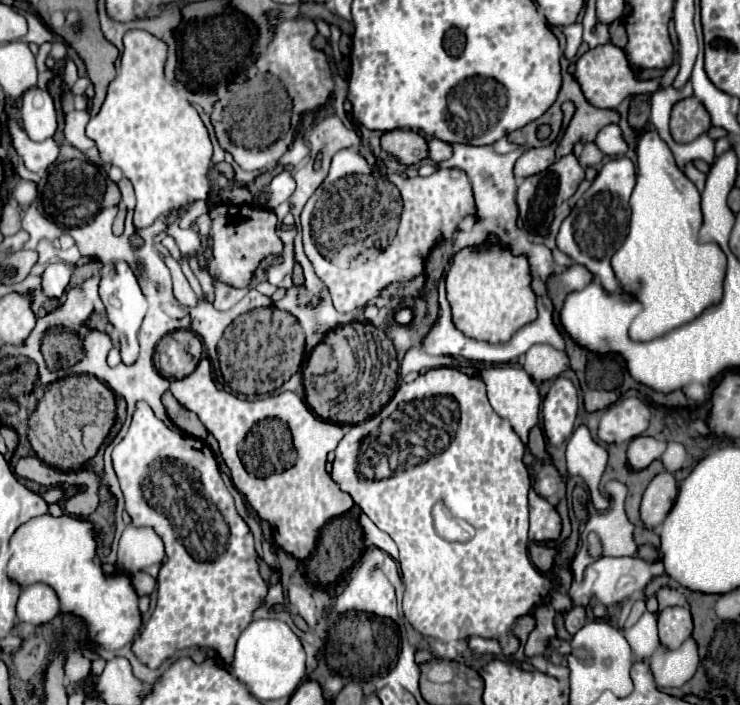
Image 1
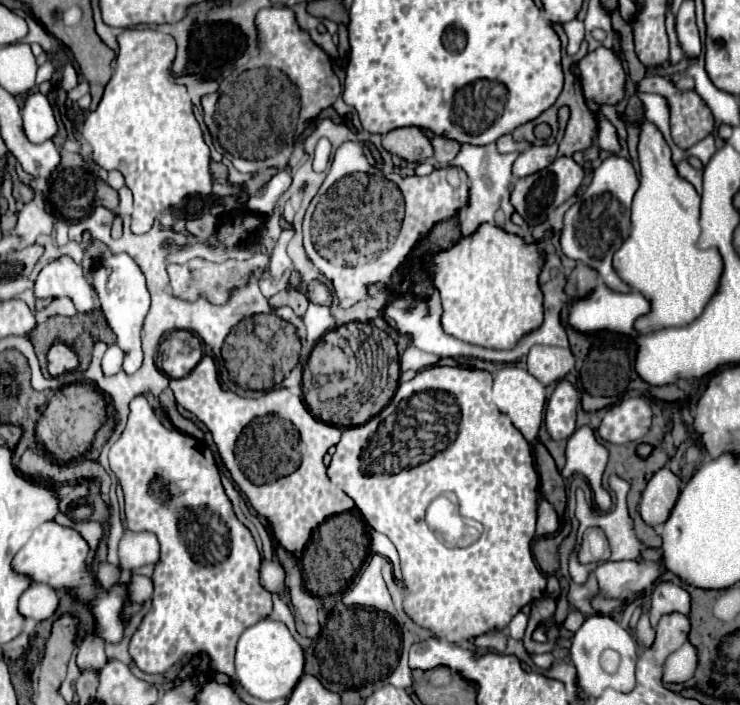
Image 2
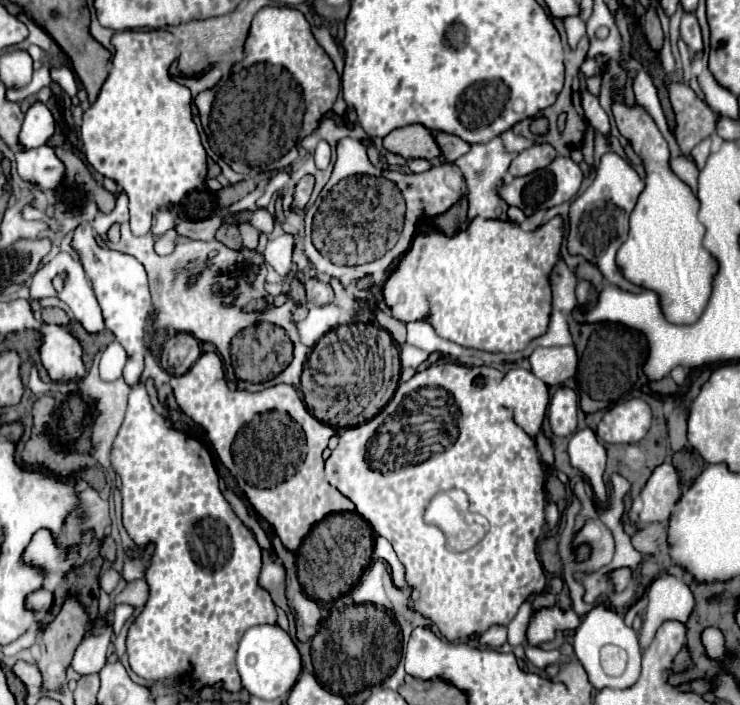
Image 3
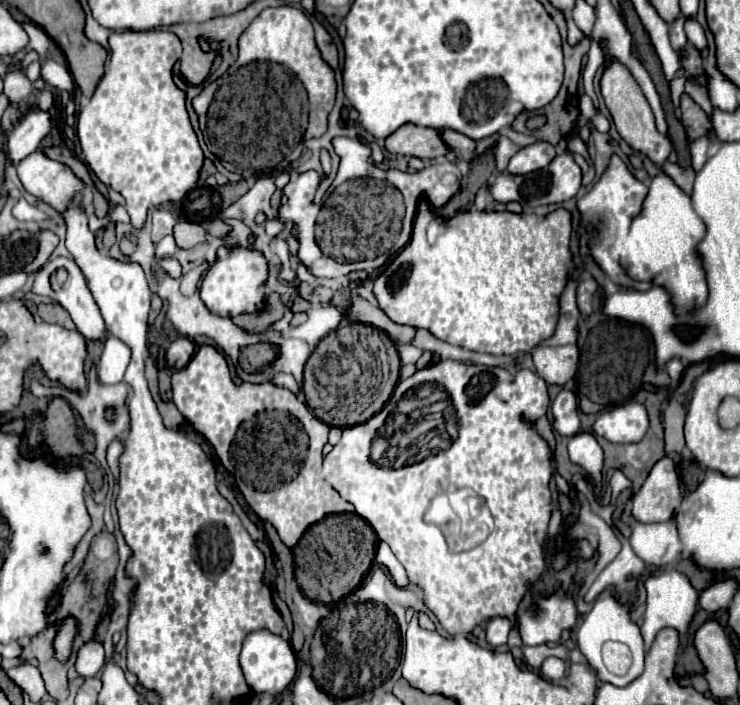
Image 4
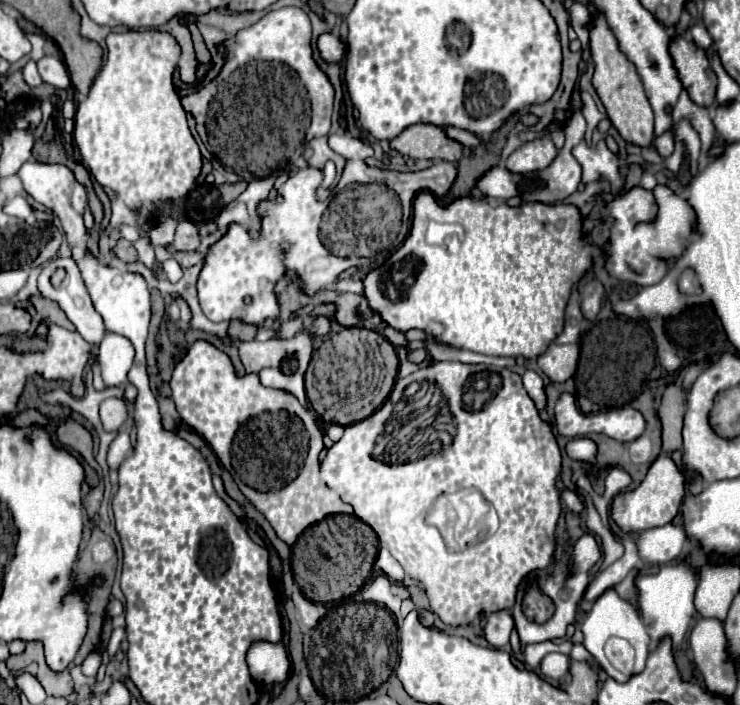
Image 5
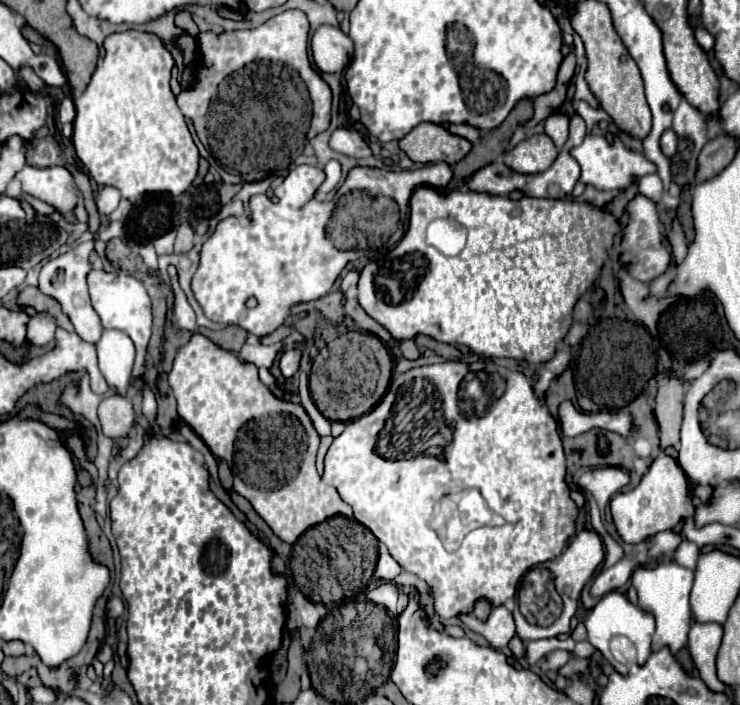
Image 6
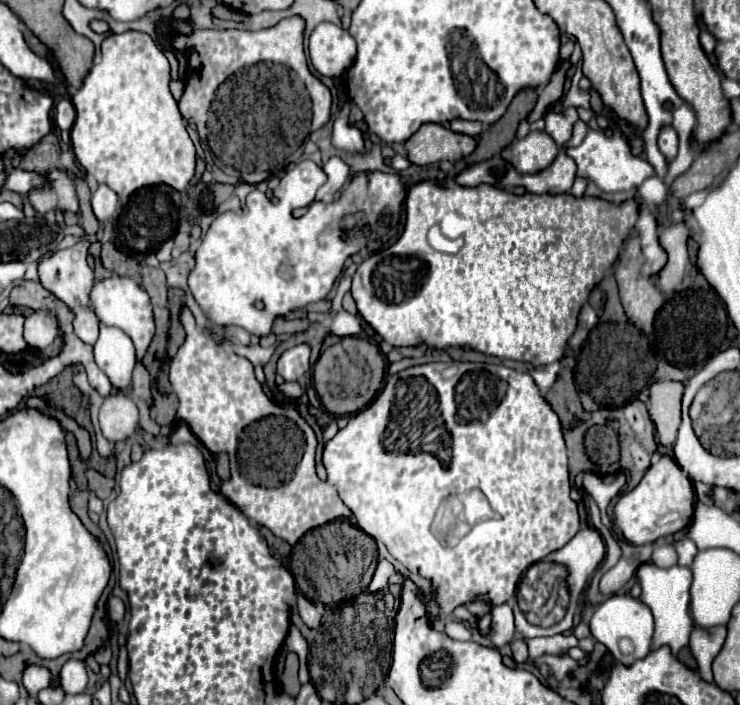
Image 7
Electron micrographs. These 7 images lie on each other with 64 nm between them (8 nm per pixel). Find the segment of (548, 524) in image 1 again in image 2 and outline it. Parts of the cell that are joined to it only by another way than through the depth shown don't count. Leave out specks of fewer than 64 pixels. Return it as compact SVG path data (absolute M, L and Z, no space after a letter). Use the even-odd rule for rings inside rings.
M542 498L540 500L540 516L538 516L538 526L536 526L536 534L538 536L546 536L558 530L558 516L554 512L554 508Z

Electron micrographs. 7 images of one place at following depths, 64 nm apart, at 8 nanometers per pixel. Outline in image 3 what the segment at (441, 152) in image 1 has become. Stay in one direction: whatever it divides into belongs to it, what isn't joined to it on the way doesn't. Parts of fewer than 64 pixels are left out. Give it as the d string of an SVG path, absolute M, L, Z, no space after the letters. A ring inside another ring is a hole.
M440 132L436 134L436 142L440 144L440 150L442 150L442 156L446 162L454 162L456 158L464 156L468 150L470 150L470 144L454 134L448 134L448 132Z

